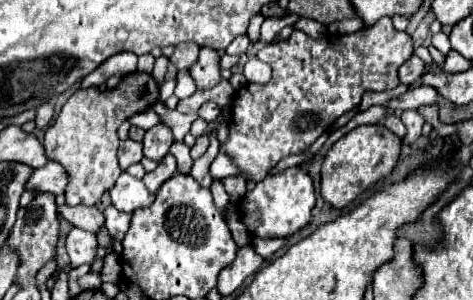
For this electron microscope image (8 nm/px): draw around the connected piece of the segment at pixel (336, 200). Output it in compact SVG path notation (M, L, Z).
M383 124L357 126L339 138L327 152L321 170L321 196L335 208L349 206L367 186L391 174L401 152L401 138L397 138Z

